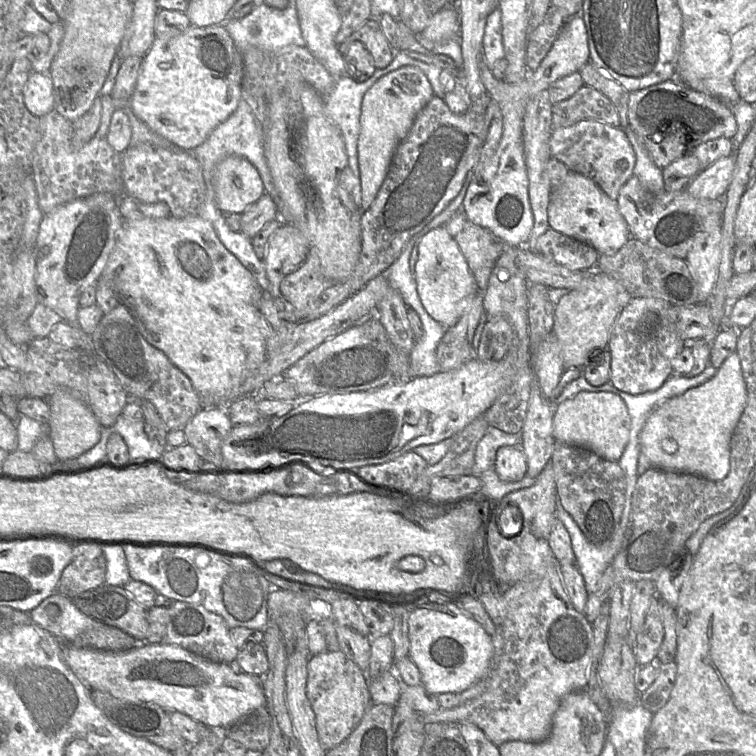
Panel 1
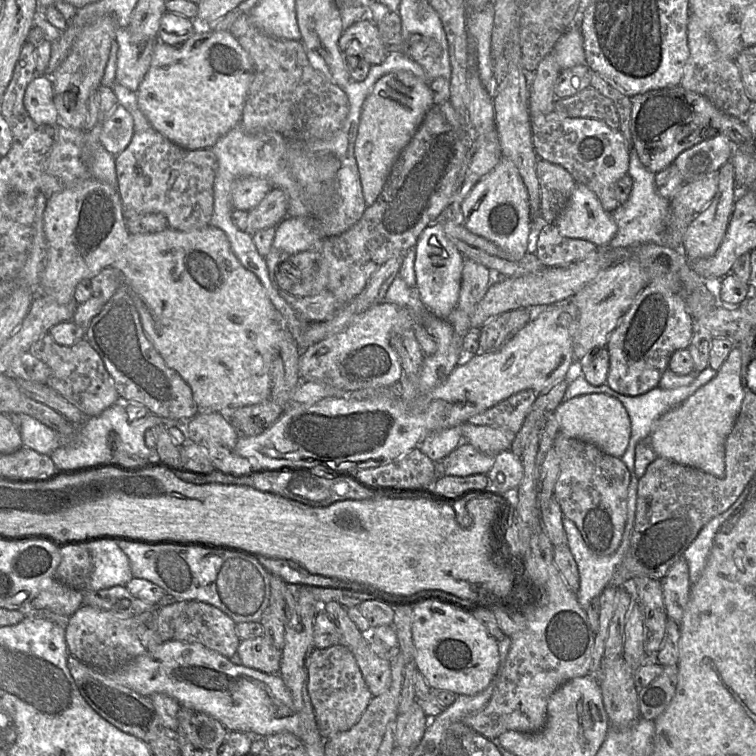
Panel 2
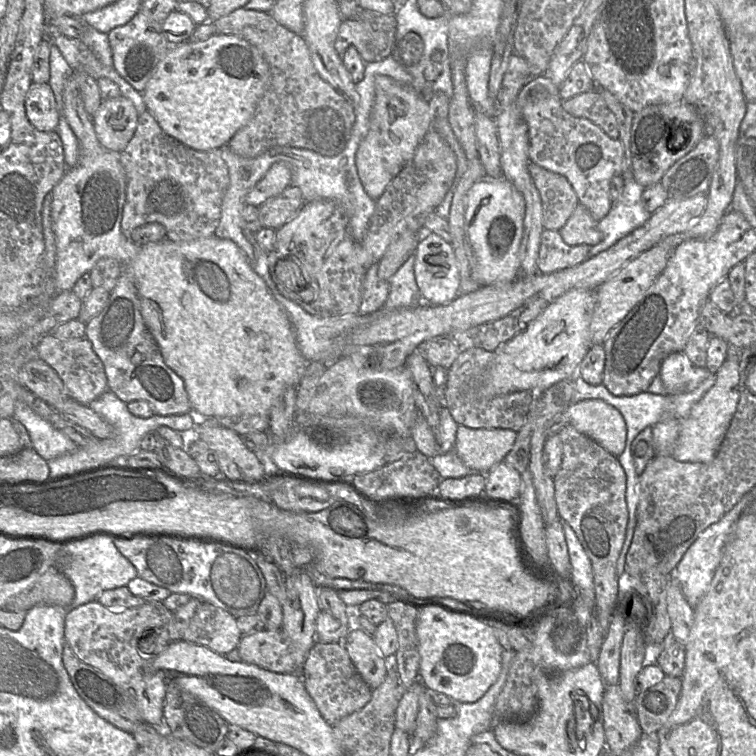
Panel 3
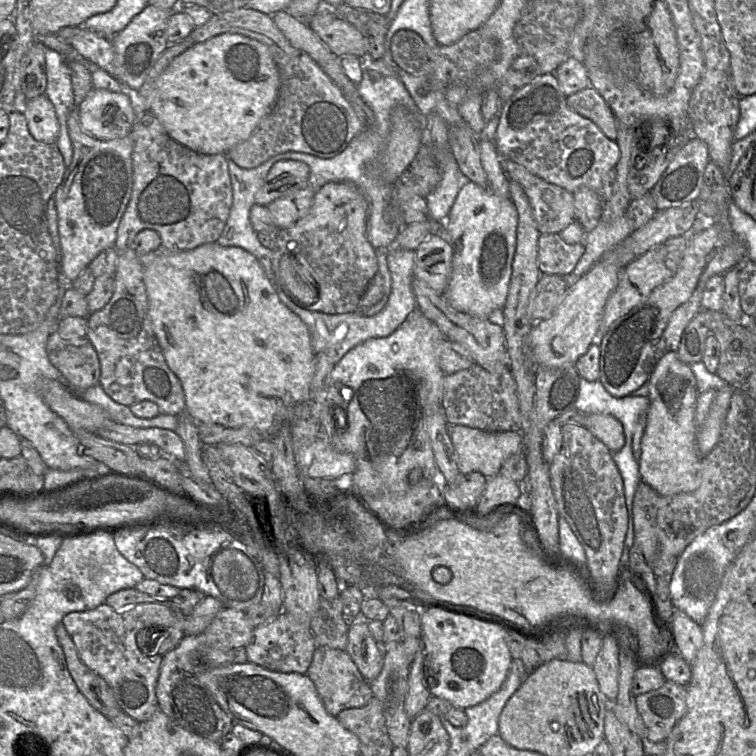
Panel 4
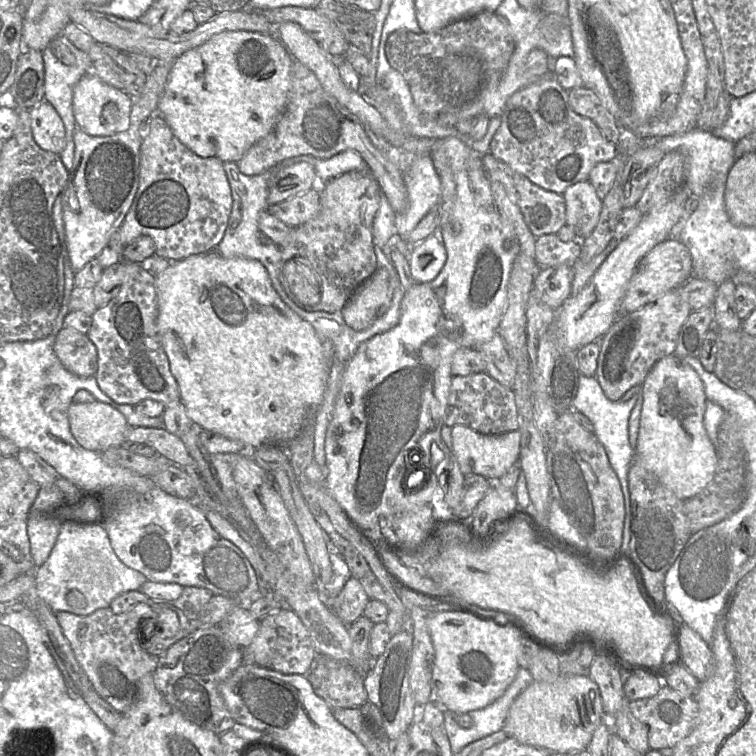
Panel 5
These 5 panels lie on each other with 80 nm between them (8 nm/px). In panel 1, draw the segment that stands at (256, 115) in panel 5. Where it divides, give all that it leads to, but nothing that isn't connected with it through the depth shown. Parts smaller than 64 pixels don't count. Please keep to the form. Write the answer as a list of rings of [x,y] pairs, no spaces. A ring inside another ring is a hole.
[[[223,25],[191,26],[176,36],[156,36],[143,57],[130,107],[154,133],[183,151],[191,151],[235,112],[241,97],[243,71],[242,55]]]

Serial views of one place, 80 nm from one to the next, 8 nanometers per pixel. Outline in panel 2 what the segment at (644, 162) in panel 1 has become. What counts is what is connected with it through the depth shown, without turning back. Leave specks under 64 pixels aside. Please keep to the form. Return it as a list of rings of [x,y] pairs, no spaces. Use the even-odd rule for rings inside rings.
[[[635,148],[629,149],[630,161],[627,175],[633,180],[628,199],[619,204],[611,215],[617,224],[617,232],[607,245],[610,248],[628,247],[634,244],[651,242],[653,234],[659,232],[663,221],[670,214],[670,199],[662,197],[655,186],[656,174],[649,171],[639,160]]]

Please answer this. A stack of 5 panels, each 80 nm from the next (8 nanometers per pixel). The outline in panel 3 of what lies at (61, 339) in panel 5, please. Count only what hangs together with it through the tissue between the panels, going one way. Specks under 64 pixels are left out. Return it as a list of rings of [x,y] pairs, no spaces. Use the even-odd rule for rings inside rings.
[[[45,334],[35,346],[37,358],[47,363],[61,379],[67,395],[83,405],[108,390],[104,365],[86,338],[61,340],[53,334]]]

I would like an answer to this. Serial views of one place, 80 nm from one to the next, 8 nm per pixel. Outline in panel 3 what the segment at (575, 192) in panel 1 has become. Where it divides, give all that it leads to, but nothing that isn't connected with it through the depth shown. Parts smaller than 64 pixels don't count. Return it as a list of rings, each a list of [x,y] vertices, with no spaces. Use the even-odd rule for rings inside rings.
[[[579,203],[567,222],[559,230],[564,242],[568,245],[587,244],[593,246],[602,239],[598,221],[589,210]]]

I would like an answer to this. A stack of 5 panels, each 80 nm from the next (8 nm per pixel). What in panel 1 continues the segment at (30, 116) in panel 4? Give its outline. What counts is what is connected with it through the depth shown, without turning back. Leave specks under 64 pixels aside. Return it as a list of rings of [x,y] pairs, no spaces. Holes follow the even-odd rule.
[[[32,72],[24,86],[24,103],[35,117],[54,110],[53,83],[48,73]]]

